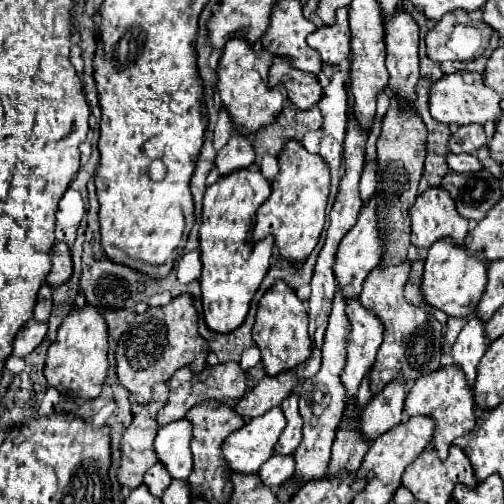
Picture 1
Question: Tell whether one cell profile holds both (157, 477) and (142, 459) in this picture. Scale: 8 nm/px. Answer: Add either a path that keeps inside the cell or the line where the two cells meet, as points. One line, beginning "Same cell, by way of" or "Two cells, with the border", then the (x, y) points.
Two cells, with the border (144, 484), (143, 478), (144, 475), (147, 473), (147, 470), (149, 470), (151, 466), (154, 466), (156, 463), (158, 463)

